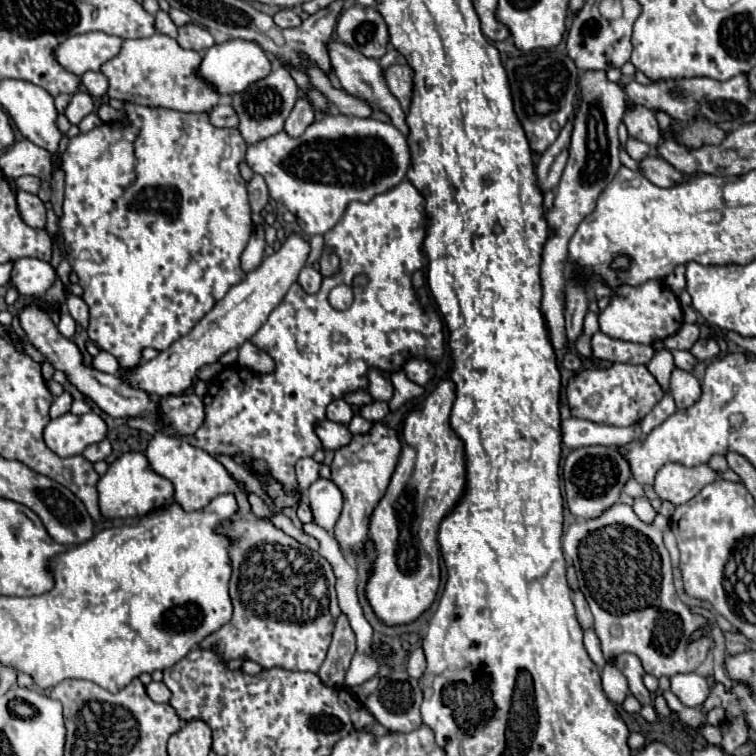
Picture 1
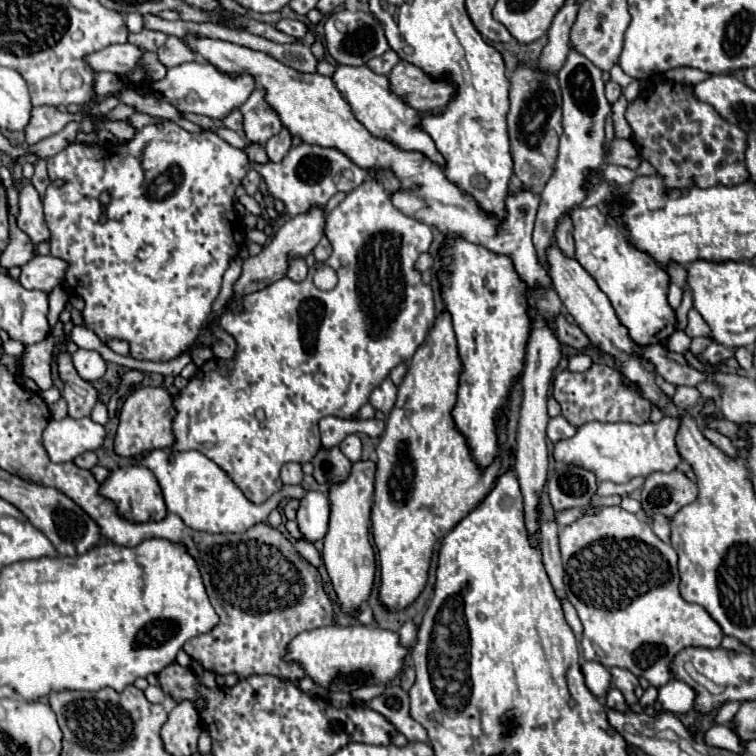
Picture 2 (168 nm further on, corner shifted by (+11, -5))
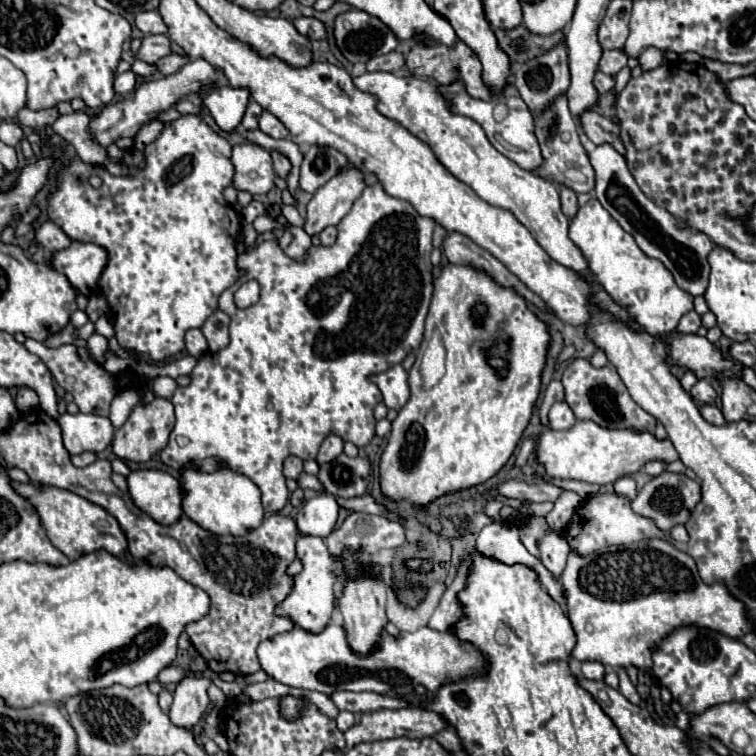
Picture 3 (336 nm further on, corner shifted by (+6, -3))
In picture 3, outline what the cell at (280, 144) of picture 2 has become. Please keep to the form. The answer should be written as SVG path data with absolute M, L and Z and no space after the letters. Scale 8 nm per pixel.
M271 150L271 158L273 158L273 166L275 166L275 174L279 178L287 178L289 170L291 170L291 162L287 156L283 156L279 150Z

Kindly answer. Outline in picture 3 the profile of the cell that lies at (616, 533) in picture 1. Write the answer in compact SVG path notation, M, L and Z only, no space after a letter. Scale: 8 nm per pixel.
M647 538L629 546L607 546L601 552L587 556L571 550L561 580L567 594L567 616L577 634L573 658L581 662L595 660L613 668L635 666L649 670L653 666L653 650L659 646L661 638L669 636L677 628L699 626L729 638L741 638L753 630L753 626L745 622L745 610L741 610L741 602L729 598L725 586L703 584L693 558L663 538Z

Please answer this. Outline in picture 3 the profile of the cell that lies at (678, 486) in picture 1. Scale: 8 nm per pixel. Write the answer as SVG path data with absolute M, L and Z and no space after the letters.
M665 470L659 476L651 478L643 486L643 490L631 502L631 508L633 508L635 514L653 520L655 526L665 532L665 530L669 530L675 524L685 524L687 518L689 518L689 514L691 514L691 510L695 508L695 504L699 500L701 500L701 486L699 486L699 482L687 478L685 474L675 474L675 472Z

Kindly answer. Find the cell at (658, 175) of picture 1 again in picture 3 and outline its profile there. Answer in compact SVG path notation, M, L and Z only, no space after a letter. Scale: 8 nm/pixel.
M591 110L591 112L585 112L581 116L581 126L585 130L585 136L601 146L601 144L611 144L621 156L625 156L625 146L623 142L619 140L621 138L621 128L615 120L603 116L601 110Z

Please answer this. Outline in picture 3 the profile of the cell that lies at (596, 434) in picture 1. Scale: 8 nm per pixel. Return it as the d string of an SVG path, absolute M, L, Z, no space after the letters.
M557 402L549 410L549 426L553 430L569 430L575 424L575 416L565 402Z

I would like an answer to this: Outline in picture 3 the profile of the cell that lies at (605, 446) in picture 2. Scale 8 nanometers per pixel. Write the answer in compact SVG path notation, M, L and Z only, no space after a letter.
M577 420L571 430L559 432L549 430L539 436L539 448L537 448L537 462L541 462L549 476L553 478L573 478L593 484L613 484L621 476L639 472L647 462L659 460L665 466L679 460L679 454L669 438L655 438L655 434L633 428L623 430L611 430L603 428L589 420Z

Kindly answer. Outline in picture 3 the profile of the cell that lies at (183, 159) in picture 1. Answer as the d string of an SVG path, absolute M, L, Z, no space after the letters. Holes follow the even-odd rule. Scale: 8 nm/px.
M191 114L189 116L181 116L175 122L165 122L159 138L145 146L145 166L129 166L129 174L127 176L113 176L107 168L85 164L79 156L73 156L69 160L69 164L65 164L59 170L57 186L47 198L47 214L71 240L85 242L85 244L97 244L101 248L107 248L109 260L107 260L107 266L103 268L103 272L101 272L101 276L97 280L97 292L101 296L105 296L105 300L107 300L107 304L111 308L111 322L113 322L113 328L115 328L115 338L125 350L131 350L135 354L145 354L153 362L165 362L165 360L173 358L173 356L185 352L185 332L191 330L191 328L203 326L203 322L219 308L217 306L219 294L223 290L227 290L229 286L233 286L233 282L239 278L237 238L239 238L239 232L241 232L241 216L223 198L223 190L233 184L233 176L235 176L235 166L231 162L231 144L223 136L213 132L199 116L191 116ZM91 174L101 176L103 184L99 188L93 188L87 182L87 176L91 176Z

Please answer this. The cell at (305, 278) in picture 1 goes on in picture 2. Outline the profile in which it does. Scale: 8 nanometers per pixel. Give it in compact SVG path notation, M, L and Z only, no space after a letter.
M296 256L296 258L292 258L292 260L288 262L288 272L286 272L288 278L300 282L300 280L306 278L306 272L308 272L308 266L306 266L306 260L304 260L304 258Z

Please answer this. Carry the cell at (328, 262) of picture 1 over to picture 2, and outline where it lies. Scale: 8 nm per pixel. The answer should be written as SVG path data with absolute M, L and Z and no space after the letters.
M324 236L324 238L318 242L318 246L314 248L314 256L316 256L318 262L324 262L324 260L330 256L330 252L332 252L332 246L330 246L328 238Z

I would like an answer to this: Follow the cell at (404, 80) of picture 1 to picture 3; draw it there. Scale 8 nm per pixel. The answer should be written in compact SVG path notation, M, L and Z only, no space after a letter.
M457 42L455 46L413 44L409 54L405 56L405 68L411 76L421 76L421 78L427 78L427 80L435 80L439 86L449 86L449 84L461 80L471 98L479 98L479 100L491 100L493 98L489 94L489 90L485 90L485 84L481 82L481 62L477 62L477 56L463 42Z

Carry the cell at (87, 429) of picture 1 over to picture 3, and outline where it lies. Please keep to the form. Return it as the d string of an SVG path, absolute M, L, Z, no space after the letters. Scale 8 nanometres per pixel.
M61 414L59 426L63 434L63 446L69 454L101 452L113 440L113 424L109 418L97 414Z

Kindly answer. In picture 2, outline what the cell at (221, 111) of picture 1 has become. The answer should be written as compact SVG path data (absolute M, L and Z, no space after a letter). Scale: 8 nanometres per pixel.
M240 110L230 112L230 114L222 120L222 124L224 124L226 128L234 130L234 132L242 132L242 116L240 116Z

